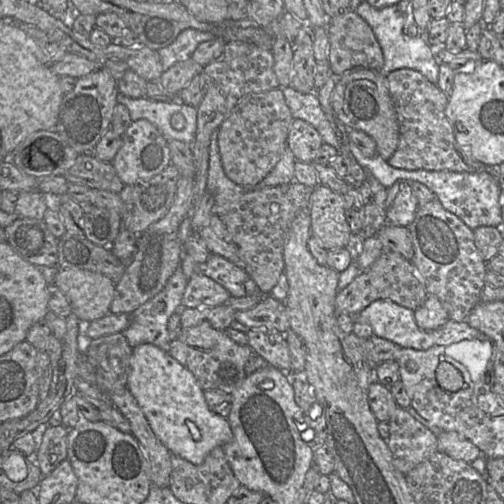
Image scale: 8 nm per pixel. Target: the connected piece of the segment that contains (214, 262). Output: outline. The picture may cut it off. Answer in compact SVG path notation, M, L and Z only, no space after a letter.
M211 254L208 260L199 265L199 272L223 286L231 297L245 297L245 282L250 278L244 268L223 257Z

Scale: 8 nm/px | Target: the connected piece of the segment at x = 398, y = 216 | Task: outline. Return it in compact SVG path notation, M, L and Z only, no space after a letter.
M396 181L388 188L385 203L386 222L395 226L408 227L418 209L418 202L410 182Z

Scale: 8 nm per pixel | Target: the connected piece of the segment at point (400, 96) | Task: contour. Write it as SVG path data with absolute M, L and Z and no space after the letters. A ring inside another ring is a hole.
M408 68L392 71L386 79L399 126L399 143L387 161L389 165L404 170L485 171L485 164L471 159L459 148L453 128L445 115L448 96L437 85Z

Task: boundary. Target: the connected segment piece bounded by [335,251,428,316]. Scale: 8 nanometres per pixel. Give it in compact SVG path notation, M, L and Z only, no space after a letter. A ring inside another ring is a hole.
M384 251L366 270L361 271L349 285L337 292L335 311L336 313L356 316L373 301L380 299L391 300L414 311L424 303L427 296L424 283L411 261L404 259L398 253Z

